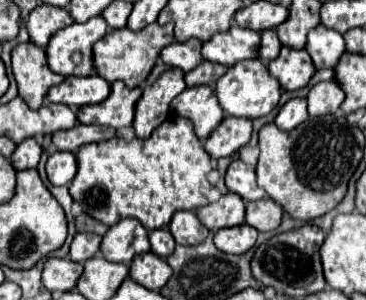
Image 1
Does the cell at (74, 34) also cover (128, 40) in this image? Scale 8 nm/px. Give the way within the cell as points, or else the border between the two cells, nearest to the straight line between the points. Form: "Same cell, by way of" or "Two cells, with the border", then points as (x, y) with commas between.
Two cells, with the border (96, 74), (96, 71), (93, 67), (93, 45), (97, 41), (103, 39), (103, 37), (105, 37), (105, 35), (108, 33), (109, 29)

